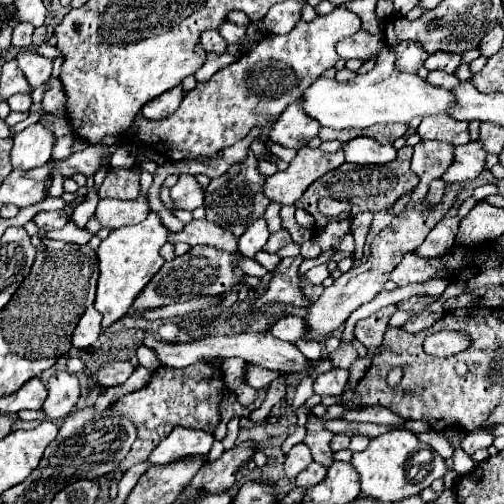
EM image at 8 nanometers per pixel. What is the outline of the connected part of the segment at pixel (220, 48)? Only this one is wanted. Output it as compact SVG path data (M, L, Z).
M205 31L201 35L201 43L203 43L203 49L209 51L209 53L225 53L227 51L227 43L225 39L219 35L219 31Z

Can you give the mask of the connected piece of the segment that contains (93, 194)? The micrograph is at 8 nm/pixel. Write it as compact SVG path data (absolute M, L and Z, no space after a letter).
M89 187L87 189L87 201L77 205L73 209L73 215L71 215L71 221L75 221L79 227L85 227L89 217L95 213L95 207L97 207L97 201L99 201L99 195L97 195L97 187Z

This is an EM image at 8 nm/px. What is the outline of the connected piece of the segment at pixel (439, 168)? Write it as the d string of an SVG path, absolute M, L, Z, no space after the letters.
M421 141L415 145L411 171L419 175L420 183L413 190L413 195L407 206L397 215L405 215L417 201L424 198L433 179L441 177L453 161L453 145L445 141Z

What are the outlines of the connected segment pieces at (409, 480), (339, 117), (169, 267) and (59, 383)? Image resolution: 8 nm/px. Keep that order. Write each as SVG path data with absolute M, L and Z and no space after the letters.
M389 431L371 439L365 451L353 455L351 465L361 475L361 493L381 503L395 503L419 495L447 471L445 459L431 445L421 443L411 431Z
M387 47L379 53L379 63L365 75L357 75L343 83L327 77L315 79L307 93L303 93L301 103L303 111L319 121L321 127L365 129L375 123L409 123L413 117L445 115L453 107L453 95L447 89L429 85L417 75L399 71L395 67L395 53Z
M197 245L189 253L175 257L171 263L165 263L159 273L149 281L149 285L143 289L143 293L137 297L133 309L151 309L151 307L161 307L177 301L189 301L197 299L203 295L223 295L225 291L231 291L235 285L239 285L243 277L243 271L237 265L237 259L233 253L207 247L207 245Z
M57 371L47 383L47 399L43 403L43 411L47 419L61 421L75 411L75 403L79 399L79 381L77 375L67 371Z

